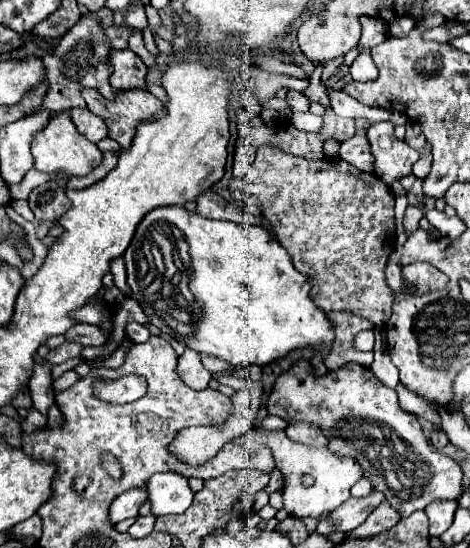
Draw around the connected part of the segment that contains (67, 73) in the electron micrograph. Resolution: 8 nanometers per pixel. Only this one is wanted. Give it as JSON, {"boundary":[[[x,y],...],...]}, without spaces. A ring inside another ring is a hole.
{"boundary":[[[81,16],[81,20],[79,20],[79,22],[77,22],[77,24],[75,24],[75,26],[59,40],[59,42],[57,42],[57,46],[53,48],[53,52],[47,54],[47,56],[43,58],[45,70],[47,70],[47,74],[45,74],[45,80],[47,80],[47,92],[45,92],[45,96],[43,96],[41,108],[35,110],[33,114],[43,112],[43,110],[63,112],[63,110],[71,110],[71,108],[75,108],[75,106],[85,108],[85,102],[83,102],[83,98],[81,98],[81,90],[83,90],[83,88],[97,88],[105,98],[111,98],[115,92],[113,92],[111,86],[109,86],[109,74],[111,74],[109,64],[107,64],[109,50],[111,50],[111,46],[109,46],[109,42],[107,42],[107,38],[105,38],[103,28],[101,28],[93,18]]]}

